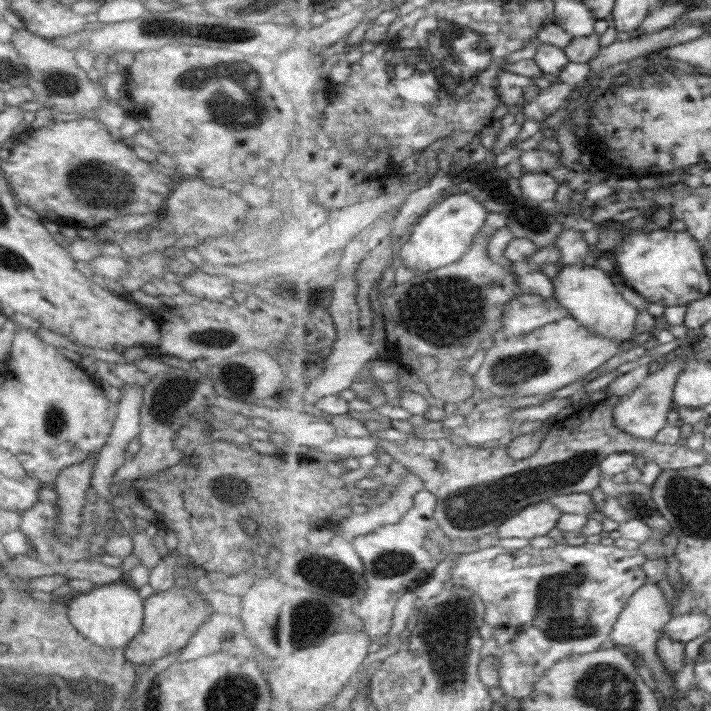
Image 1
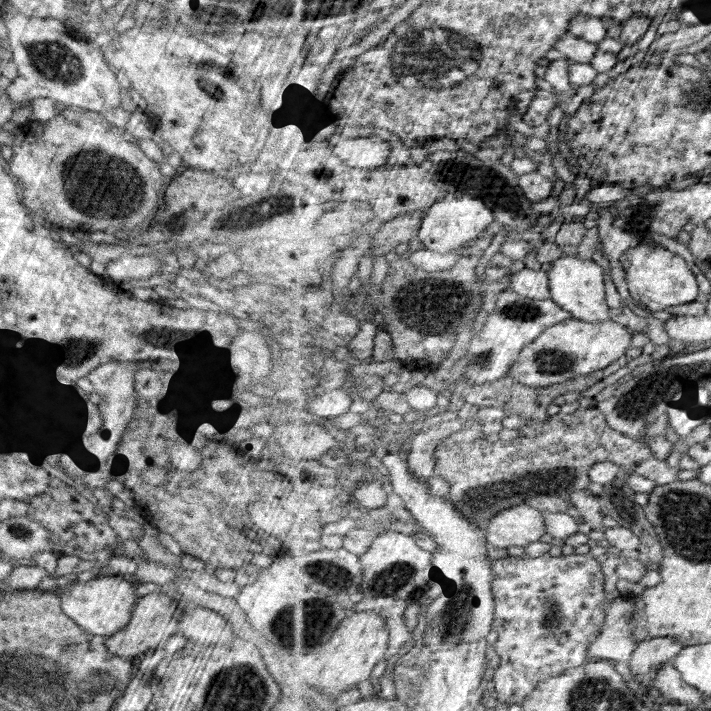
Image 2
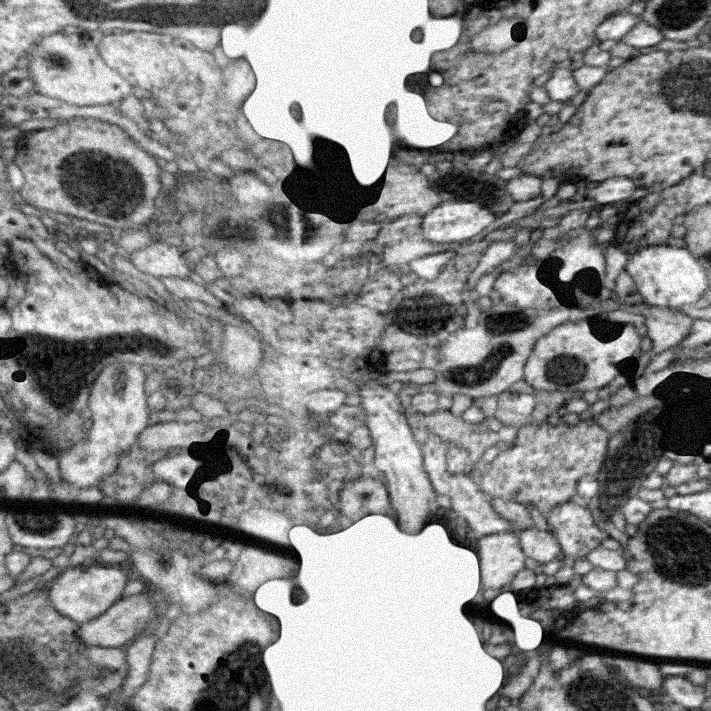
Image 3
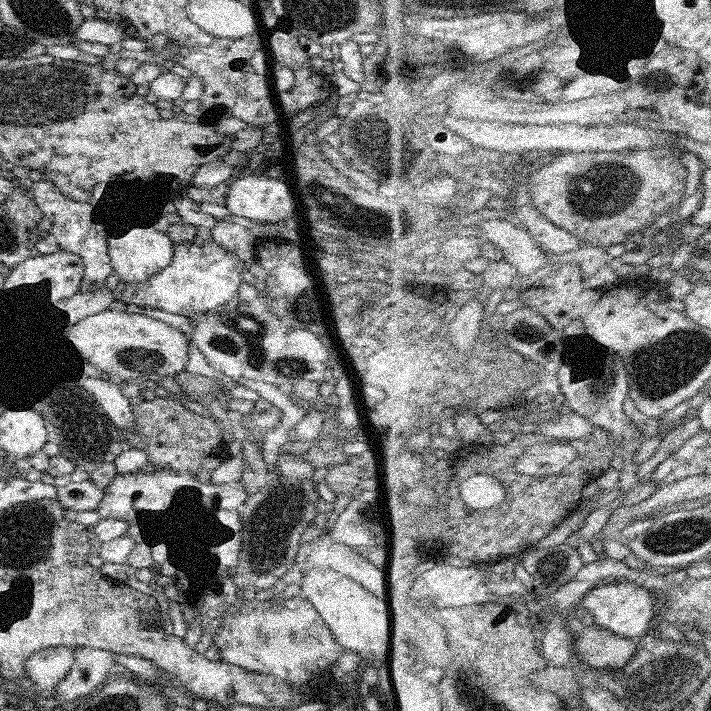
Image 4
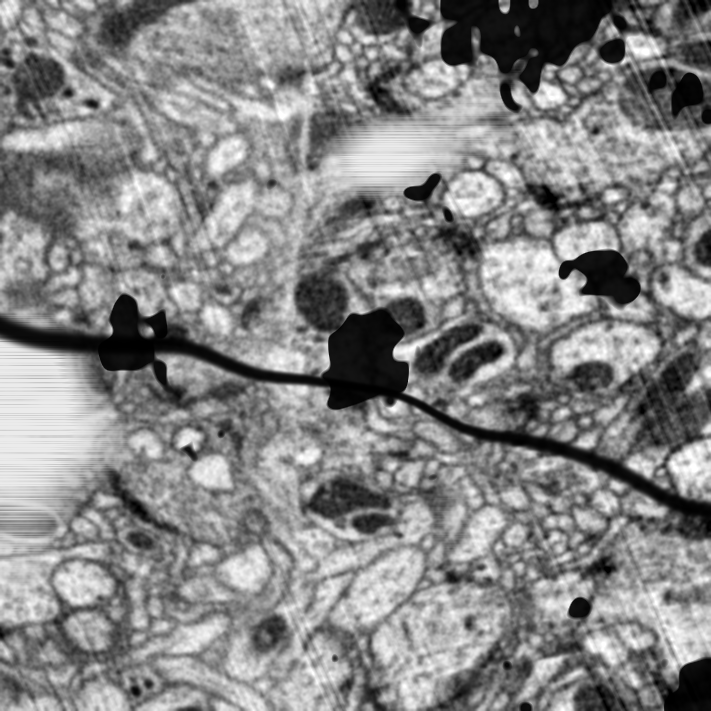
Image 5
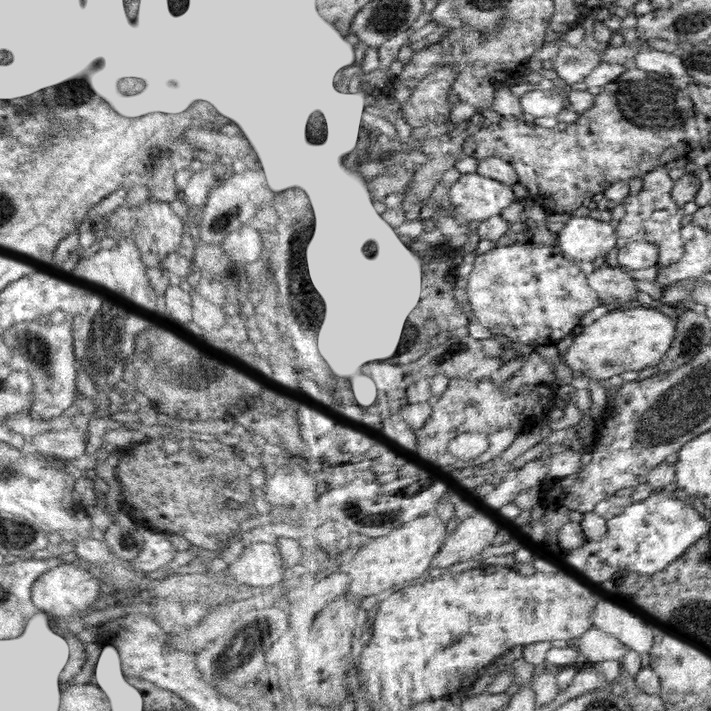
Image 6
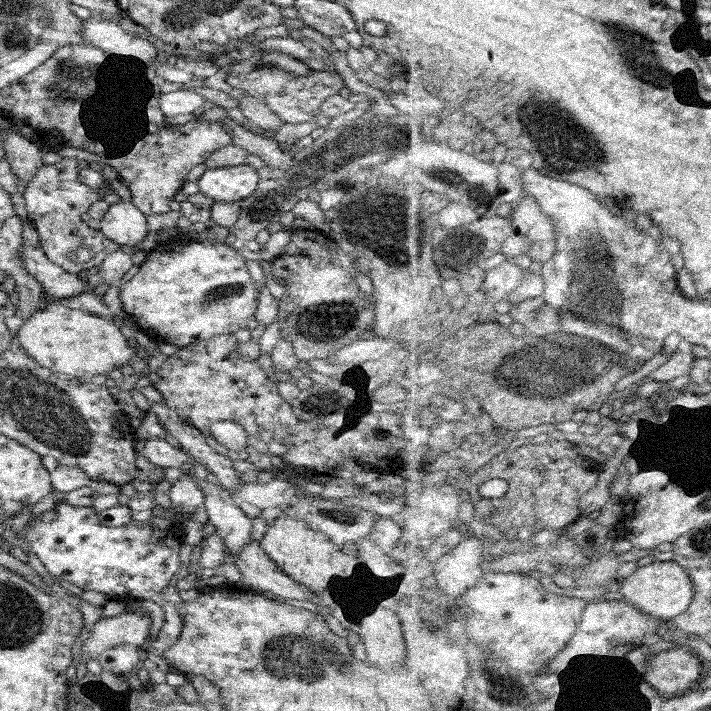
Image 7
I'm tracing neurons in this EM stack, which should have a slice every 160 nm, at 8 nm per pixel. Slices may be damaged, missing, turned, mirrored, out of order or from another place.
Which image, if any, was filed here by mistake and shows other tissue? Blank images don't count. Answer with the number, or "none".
none

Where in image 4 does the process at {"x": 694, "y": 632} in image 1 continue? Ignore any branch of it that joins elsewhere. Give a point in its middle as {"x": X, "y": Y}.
{"x": 90, "y": 666}

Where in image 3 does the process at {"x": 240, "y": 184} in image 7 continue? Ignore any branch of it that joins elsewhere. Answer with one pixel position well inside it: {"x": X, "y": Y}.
{"x": 453, "y": 222}

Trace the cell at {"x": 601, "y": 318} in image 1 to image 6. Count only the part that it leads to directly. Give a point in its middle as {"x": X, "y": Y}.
{"x": 590, "y": 240}

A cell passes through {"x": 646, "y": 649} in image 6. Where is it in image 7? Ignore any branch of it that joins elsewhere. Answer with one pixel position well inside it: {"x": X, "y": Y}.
{"x": 125, "y": 628}

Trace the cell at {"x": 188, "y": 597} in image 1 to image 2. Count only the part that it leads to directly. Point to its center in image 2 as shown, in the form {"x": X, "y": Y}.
{"x": 155, "y": 618}

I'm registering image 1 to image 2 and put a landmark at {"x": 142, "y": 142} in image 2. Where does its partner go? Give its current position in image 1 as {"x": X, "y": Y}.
{"x": 142, "y": 150}

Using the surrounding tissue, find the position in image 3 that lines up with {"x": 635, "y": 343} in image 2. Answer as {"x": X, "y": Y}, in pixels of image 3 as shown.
{"x": 631, "y": 348}

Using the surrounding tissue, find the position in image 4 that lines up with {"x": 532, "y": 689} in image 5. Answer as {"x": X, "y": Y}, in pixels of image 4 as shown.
{"x": 178, "y": 702}

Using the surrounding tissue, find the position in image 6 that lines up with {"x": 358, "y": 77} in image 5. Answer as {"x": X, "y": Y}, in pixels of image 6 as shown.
{"x": 352, "y": 80}

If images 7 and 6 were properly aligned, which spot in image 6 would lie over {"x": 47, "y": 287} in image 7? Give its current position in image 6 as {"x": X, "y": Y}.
{"x": 666, "y": 286}

